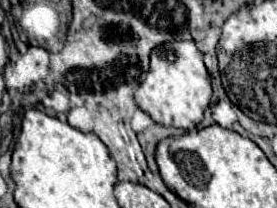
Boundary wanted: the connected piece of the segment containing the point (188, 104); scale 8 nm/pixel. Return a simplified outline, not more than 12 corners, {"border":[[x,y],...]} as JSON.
{"border":[[194,41],[150,53],[136,91],[156,123],[192,131],[212,99]]}

